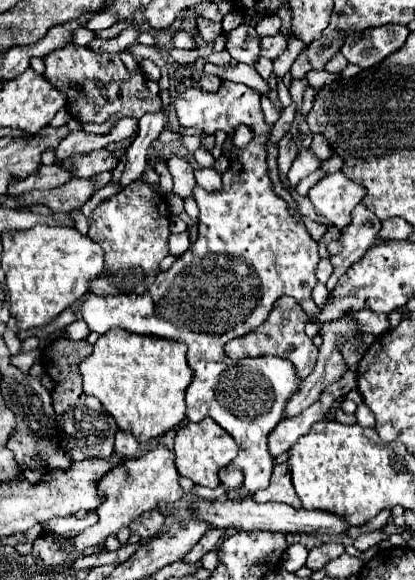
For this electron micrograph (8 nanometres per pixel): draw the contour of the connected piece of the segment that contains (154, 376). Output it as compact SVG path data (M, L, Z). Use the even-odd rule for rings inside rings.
M110 330L94 344L94 352L80 364L84 392L96 396L114 416L120 430L130 432L140 444L164 436L186 418L186 388L194 378L186 360L186 346L126 330Z

